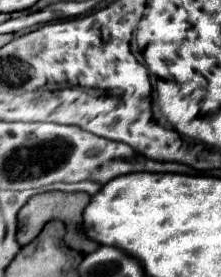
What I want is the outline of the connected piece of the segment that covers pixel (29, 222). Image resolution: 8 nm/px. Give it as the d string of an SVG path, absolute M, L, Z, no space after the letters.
M51 191L51 193L41 193L41 195L35 195L35 197L31 197L29 199L29 203L19 211L19 217L17 217L17 243L21 245L21 247L25 247L27 243L31 243L35 237L37 237L37 233L43 229L43 225L47 223L47 221L53 221L53 219L57 219L57 221L61 221L63 225L65 225L65 229L67 229L67 235L65 235L65 243L71 247L71 249L75 249L75 251L79 251L79 253L91 253L91 251L95 251L99 245L95 243L95 241L89 241L85 235L83 235L83 227L81 227L81 213L83 213L83 209L85 209L85 205L89 203L89 195L87 193L61 193L61 191Z

